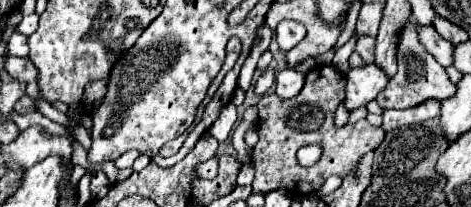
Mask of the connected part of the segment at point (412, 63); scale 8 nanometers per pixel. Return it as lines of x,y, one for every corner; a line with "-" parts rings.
411,20
403,28
403,34
399,34
397,64
399,64
399,72
395,74
395,78
387,84
387,88
377,98
377,104
381,108
405,110
405,108
411,108
411,106
419,106
419,104
423,104
425,100
431,100
431,98
441,102
441,100
451,98
451,94
455,94
455,84
449,80
445,68
439,66
439,62
419,42
415,22
411,22

